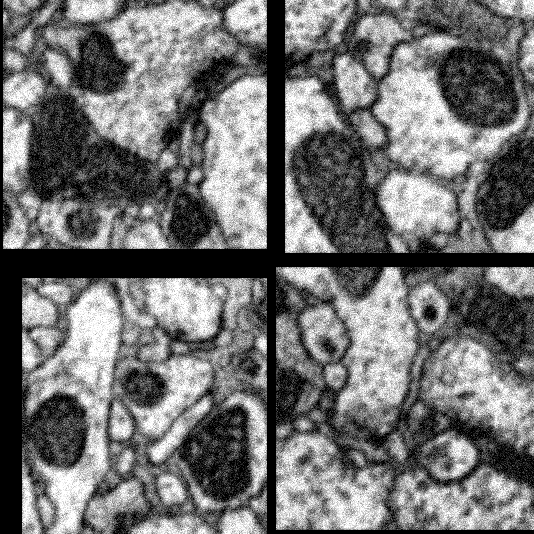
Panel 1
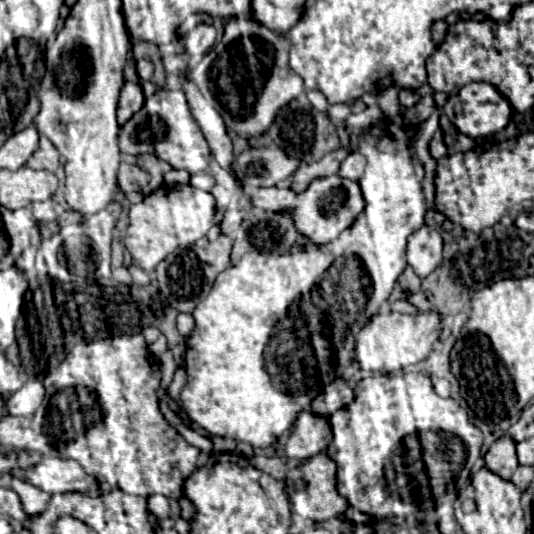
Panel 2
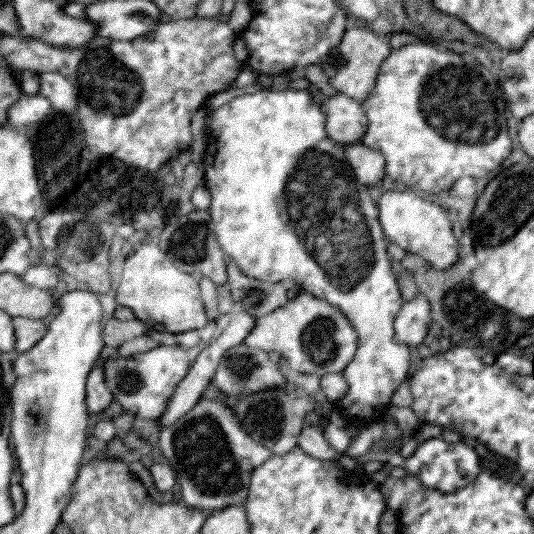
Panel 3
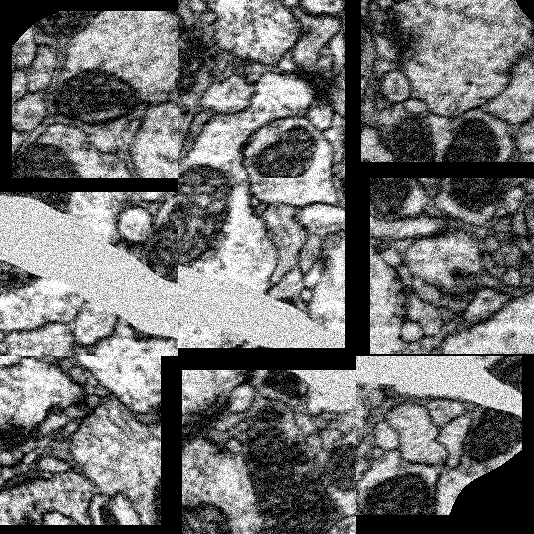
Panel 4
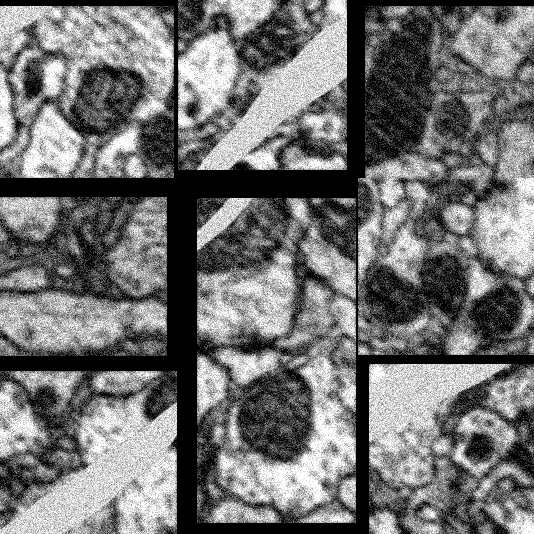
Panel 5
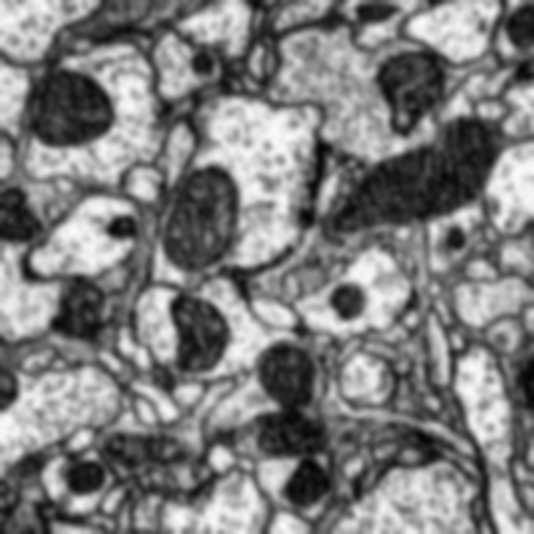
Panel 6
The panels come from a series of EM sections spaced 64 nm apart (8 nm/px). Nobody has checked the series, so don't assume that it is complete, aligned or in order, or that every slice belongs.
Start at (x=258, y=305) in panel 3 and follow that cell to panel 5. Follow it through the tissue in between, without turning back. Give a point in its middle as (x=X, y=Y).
(x=316, y=321)

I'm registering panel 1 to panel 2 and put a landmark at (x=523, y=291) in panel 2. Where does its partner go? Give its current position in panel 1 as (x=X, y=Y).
(x=530, y=291)

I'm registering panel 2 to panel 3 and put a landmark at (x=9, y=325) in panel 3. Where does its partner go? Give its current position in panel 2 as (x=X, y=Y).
(x=27, y=159)

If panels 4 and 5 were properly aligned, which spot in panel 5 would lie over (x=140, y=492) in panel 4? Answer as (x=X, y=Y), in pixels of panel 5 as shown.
(x=79, y=69)

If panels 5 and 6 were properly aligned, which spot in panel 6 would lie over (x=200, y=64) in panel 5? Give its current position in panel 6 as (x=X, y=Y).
(x=84, y=237)

